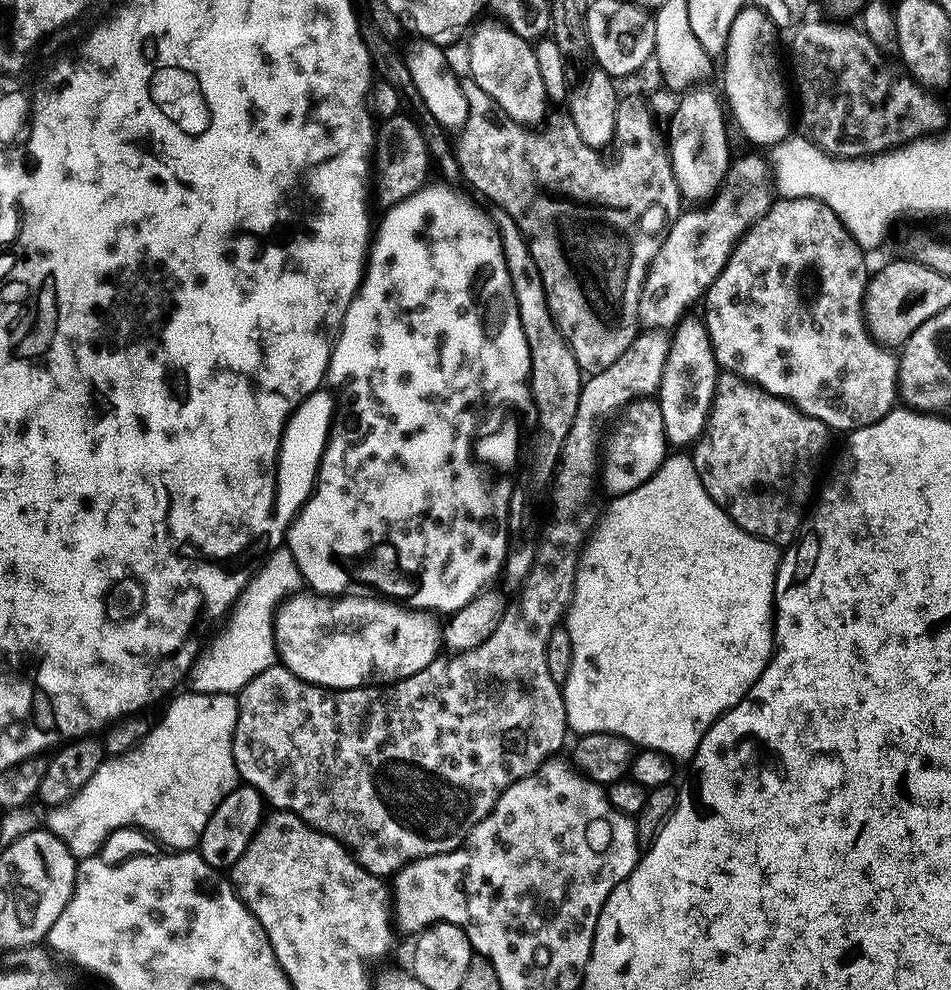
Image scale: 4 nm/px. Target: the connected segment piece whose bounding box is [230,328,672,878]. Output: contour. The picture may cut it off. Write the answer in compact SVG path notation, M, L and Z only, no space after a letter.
M650 328L641 331L632 339L632 345L626 350L626 354L622 354L622 358L618 358L618 362L614 362L602 372L589 375L583 381L578 398L578 414L574 414L574 426L570 426L570 434L566 434L566 442L562 442L560 463L556 465L554 479L550 484L550 511L554 514L554 519L552 519L552 528L549 528L549 543L539 548L539 555L533 557L532 569L515 597L516 604L510 605L511 603L509 603L503 609L498 626L494 626L494 634L490 634L490 638L486 638L486 642L482 642L482 646L474 646L474 650L466 650L444 658L448 660L437 658L430 666L418 670L418 674L410 674L410 678L393 680L392 683L383 686L323 688L321 684L311 684L298 678L289 668L283 666L273 666L262 670L262 674L255 676L238 693L234 723L231 725L231 727L233 726L232 733L230 733L232 753L236 763L236 772L243 783L257 788L273 809L281 812L293 812L295 816L301 816L310 827L334 837L370 874L388 878L416 860L446 854L460 848L464 845L464 839L474 830L474 826L478 826L478 822L482 822L482 818L486 818L486 814L490 814L490 810L494 810L498 798L507 788L514 782L529 776L539 764L543 764L545 760L555 757L559 753L556 751L563 746L564 735L569 735L570 729L561 685L556 684L554 678L550 678L550 670L546 667L546 646L550 642L550 634L553 630L561 627L568 605L572 603L576 585L576 566L580 562L580 553L584 551L584 545L596 531L598 521L602 516L600 492L596 489L596 480L598 484L598 477L602 472L600 435L604 432L604 423L619 408L624 408L631 400L640 400L643 396L650 395L651 392L652 395L659 393L660 379L663 376L671 345L672 341L665 329Z

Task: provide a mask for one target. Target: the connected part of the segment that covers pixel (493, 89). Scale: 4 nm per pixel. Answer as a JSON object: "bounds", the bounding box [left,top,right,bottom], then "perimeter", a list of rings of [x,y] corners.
{"bounds":[467,23,550,122],"perimeter":[[[477,23],[471,29],[472,40],[467,41],[467,71],[470,79],[496,103],[501,112],[505,112],[512,120],[532,122],[528,120],[536,119],[550,102],[539,73],[535,50],[529,41],[510,30],[507,24],[495,23]]]}

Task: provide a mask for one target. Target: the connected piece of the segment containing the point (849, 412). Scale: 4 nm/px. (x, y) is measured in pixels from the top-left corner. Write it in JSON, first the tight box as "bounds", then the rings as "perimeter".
{"bounds":[702,199,900,434],"perimeter":[[[777,199],[772,208],[761,218],[747,235],[740,240],[732,250],[732,254],[722,274],[708,287],[704,308],[708,313],[702,317],[708,330],[708,341],[712,344],[712,357],[725,373],[755,386],[759,391],[779,400],[785,400],[797,409],[803,416],[818,419],[829,430],[836,428],[841,434],[847,434],[854,428],[870,426],[878,422],[886,413],[891,412],[898,404],[898,381],[900,369],[898,360],[889,349],[877,344],[871,333],[868,332],[868,323],[864,320],[864,289],[868,287],[870,271],[864,265],[865,253],[859,244],[856,244],[851,235],[844,229],[843,223],[826,205],[812,199]]]}

